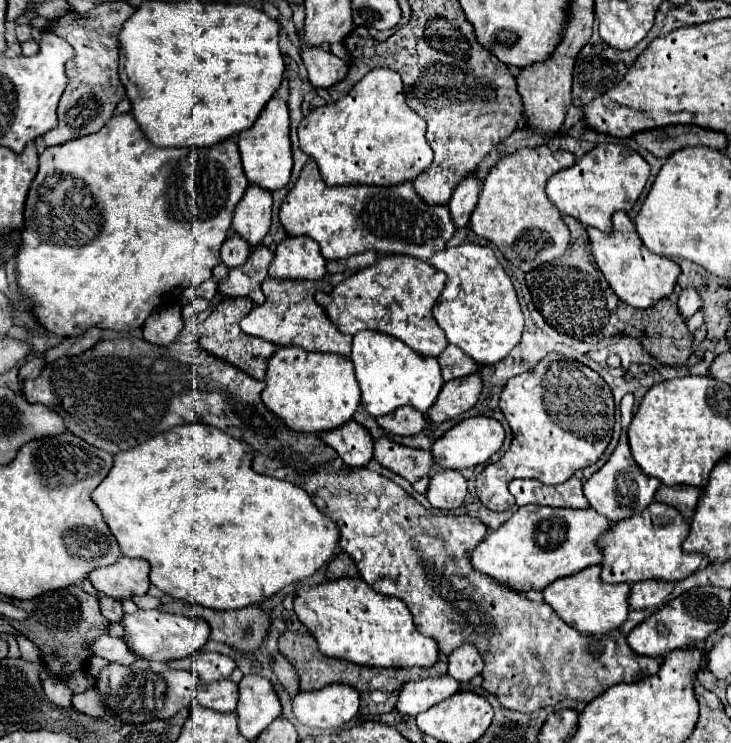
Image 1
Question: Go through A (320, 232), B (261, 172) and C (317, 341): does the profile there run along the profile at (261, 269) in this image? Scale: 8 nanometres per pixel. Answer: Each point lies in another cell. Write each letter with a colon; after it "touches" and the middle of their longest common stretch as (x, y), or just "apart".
A: apart
B: apart
C: touches (263, 292)

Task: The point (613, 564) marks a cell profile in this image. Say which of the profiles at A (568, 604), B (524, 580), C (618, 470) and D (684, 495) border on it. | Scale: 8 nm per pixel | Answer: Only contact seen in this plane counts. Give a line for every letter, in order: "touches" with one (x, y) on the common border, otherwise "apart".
A: touches (610, 582)
B: touches (600, 538)
C: touches (637, 513)
D: touches (675, 508)

